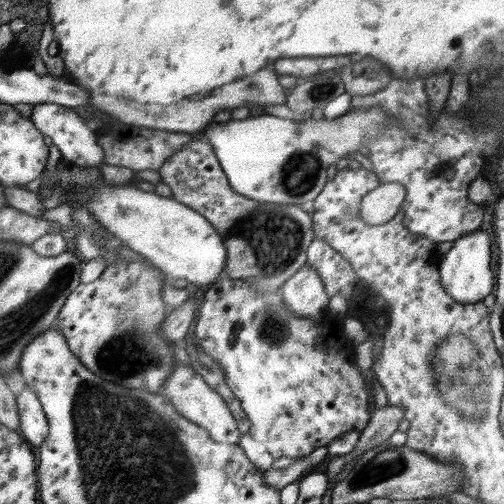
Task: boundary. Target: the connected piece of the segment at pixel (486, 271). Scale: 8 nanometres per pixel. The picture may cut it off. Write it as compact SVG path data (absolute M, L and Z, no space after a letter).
M474 230L458 240L439 261L439 273L442 288L452 296L456 302L472 304L483 301L495 288L494 272L490 267L490 236L484 230Z

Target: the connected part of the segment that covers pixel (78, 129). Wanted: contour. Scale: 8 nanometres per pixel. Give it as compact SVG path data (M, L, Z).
M54 103L33 104L30 120L38 132L52 140L64 160L81 167L100 168L105 164L97 132L88 127L76 110Z

